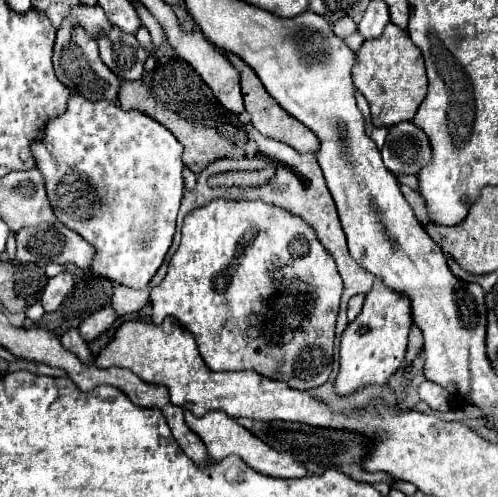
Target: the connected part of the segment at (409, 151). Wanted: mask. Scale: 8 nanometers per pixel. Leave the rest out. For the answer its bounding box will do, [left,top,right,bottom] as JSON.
[380,122,430,174]

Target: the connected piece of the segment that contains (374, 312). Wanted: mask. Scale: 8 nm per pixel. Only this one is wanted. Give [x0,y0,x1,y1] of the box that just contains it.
[334,282,412,394]

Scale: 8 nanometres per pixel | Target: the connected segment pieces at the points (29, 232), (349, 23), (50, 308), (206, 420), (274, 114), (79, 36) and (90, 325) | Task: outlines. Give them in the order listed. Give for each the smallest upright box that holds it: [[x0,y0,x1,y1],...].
[[16,220,94,268],[334,18,356,38],[42,276,74,312],[186,412,308,478],[224,52,320,152],[52,18,122,102],[78,306,118,342]]

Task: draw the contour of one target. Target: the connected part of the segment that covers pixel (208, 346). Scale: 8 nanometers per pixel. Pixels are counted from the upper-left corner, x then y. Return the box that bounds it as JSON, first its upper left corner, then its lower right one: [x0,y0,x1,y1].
[150,200,342,390]

